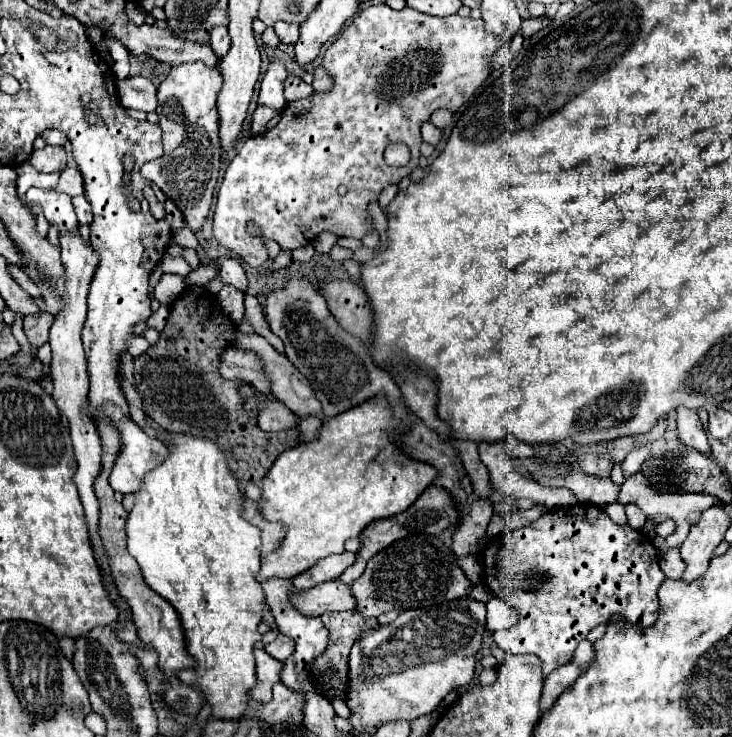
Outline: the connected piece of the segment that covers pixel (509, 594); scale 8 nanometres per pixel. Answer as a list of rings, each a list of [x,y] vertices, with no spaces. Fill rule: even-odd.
[[[587,505],[587,511],[583,507],[547,511],[529,527],[513,531],[509,539],[501,541],[501,565],[499,543],[491,541],[485,549],[485,567],[493,567],[489,573],[499,581],[497,595],[505,599],[517,615],[517,623],[511,629],[493,631],[495,643],[505,653],[535,653],[543,661],[545,677],[555,667],[569,663],[577,643],[585,639],[593,627],[607,623],[613,615],[621,615],[637,627],[651,627],[659,613],[657,589],[665,581],[659,567],[659,551],[651,539],[629,525],[613,523],[597,505]]]

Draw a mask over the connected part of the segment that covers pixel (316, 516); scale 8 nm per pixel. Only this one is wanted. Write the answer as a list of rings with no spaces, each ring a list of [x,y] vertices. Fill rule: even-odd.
[[[369,399],[369,403],[361,403],[359,407],[353,407],[353,411],[345,411],[345,415],[325,419],[321,435],[313,443],[301,443],[277,457],[259,485],[263,493],[263,499],[259,501],[259,513],[263,519],[283,523],[287,527],[287,533],[281,539],[279,547],[261,559],[261,583],[273,577],[293,579],[313,567],[319,559],[331,553],[343,553],[347,539],[361,535],[361,531],[377,519],[403,513],[421,495],[421,491],[425,491],[425,487],[433,483],[433,479],[437,477],[437,471],[433,471],[433,467],[405,457],[389,441],[389,433],[397,431],[403,425],[405,423],[393,419],[389,403],[385,403],[385,399]]]

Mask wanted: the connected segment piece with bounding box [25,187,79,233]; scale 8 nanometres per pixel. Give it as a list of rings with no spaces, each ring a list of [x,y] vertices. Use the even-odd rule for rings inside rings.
[[[31,187],[25,195],[27,203],[37,203],[49,221],[51,227],[55,227],[59,233],[75,233],[79,229],[77,215],[73,211],[71,197],[67,193],[61,193],[57,189],[41,189]]]

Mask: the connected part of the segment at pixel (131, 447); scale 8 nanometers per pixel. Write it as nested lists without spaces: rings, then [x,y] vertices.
[[[105,403],[103,405],[103,415],[117,427],[117,433],[119,433],[119,439],[121,439],[121,449],[117,453],[117,459],[115,459],[115,465],[113,465],[113,471],[109,475],[109,483],[115,491],[119,493],[133,493],[137,491],[137,487],[141,485],[141,477],[151,471],[153,467],[157,467],[159,463],[165,461],[165,455],[167,455],[167,445],[163,441],[157,441],[155,437],[149,437],[141,425],[137,425],[131,417],[127,417],[121,407],[117,407],[115,403]]]

